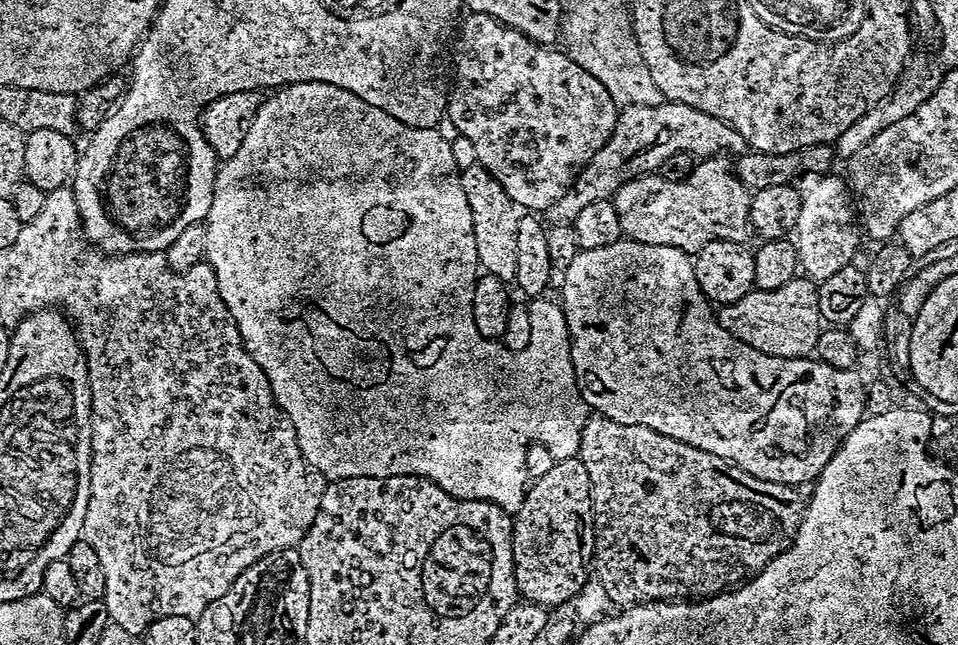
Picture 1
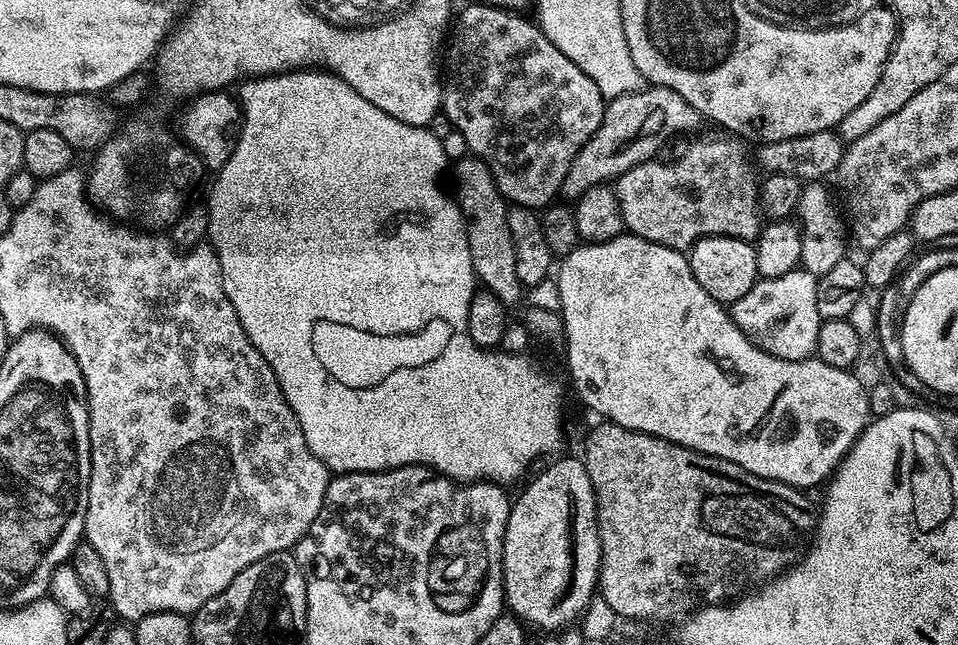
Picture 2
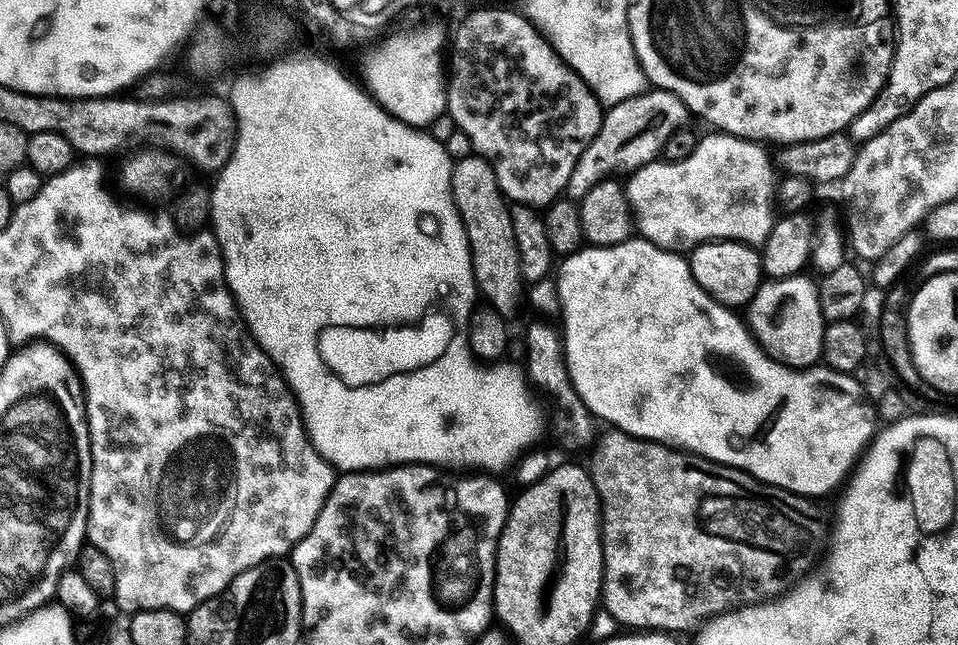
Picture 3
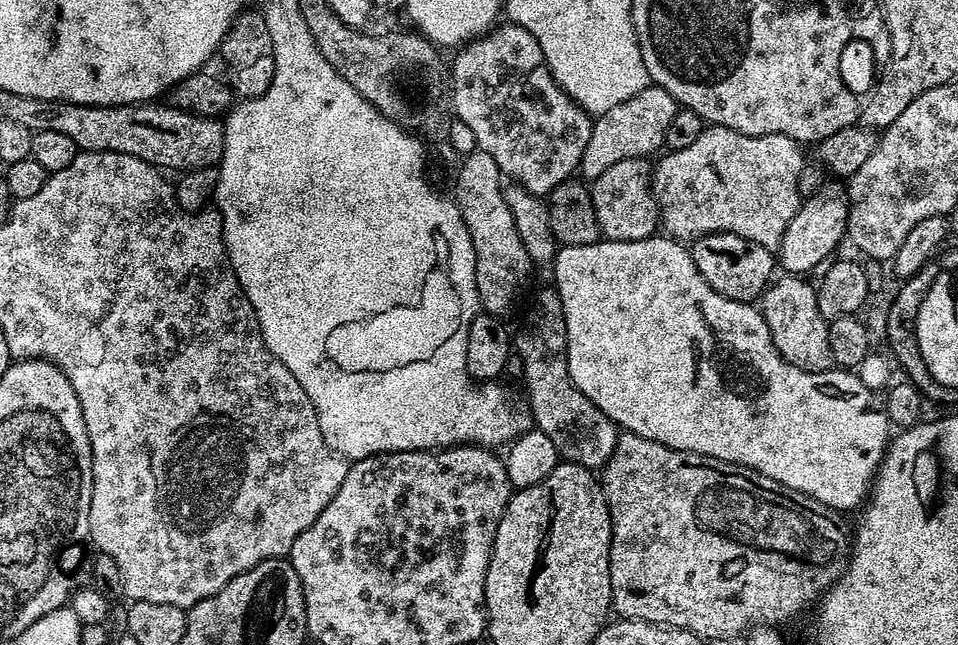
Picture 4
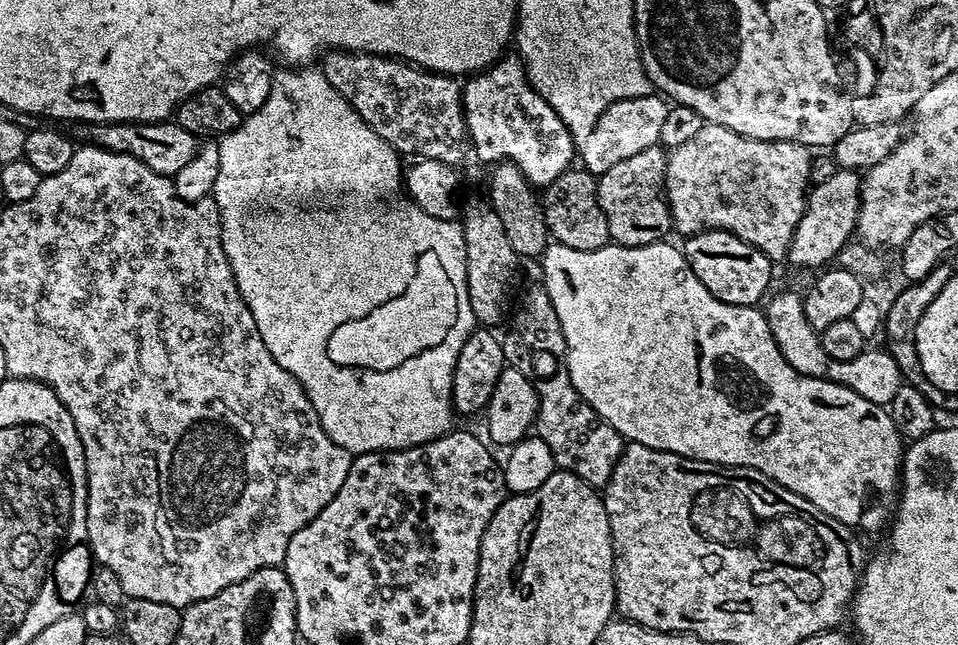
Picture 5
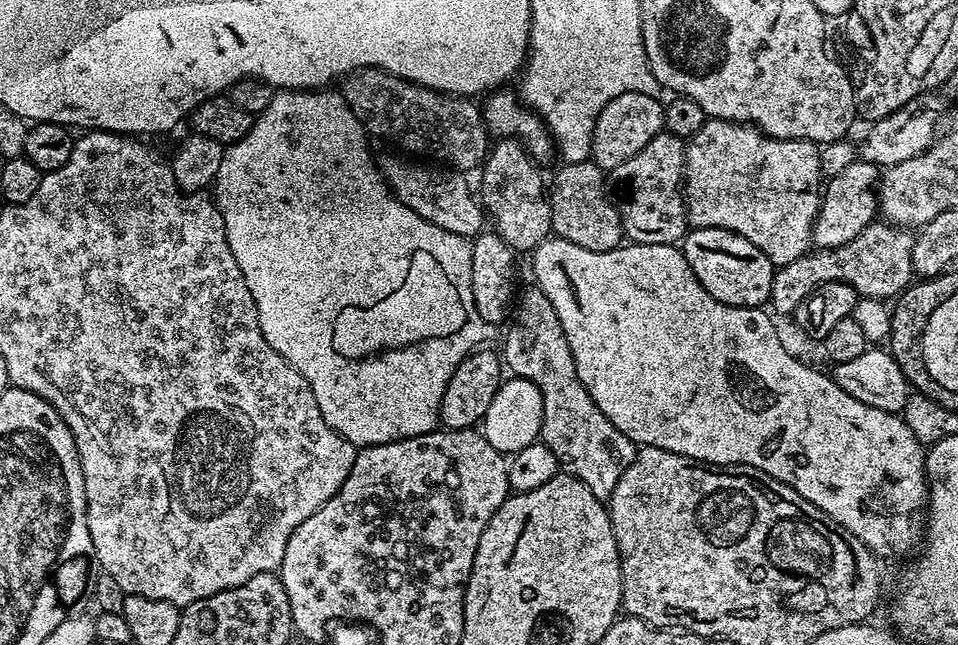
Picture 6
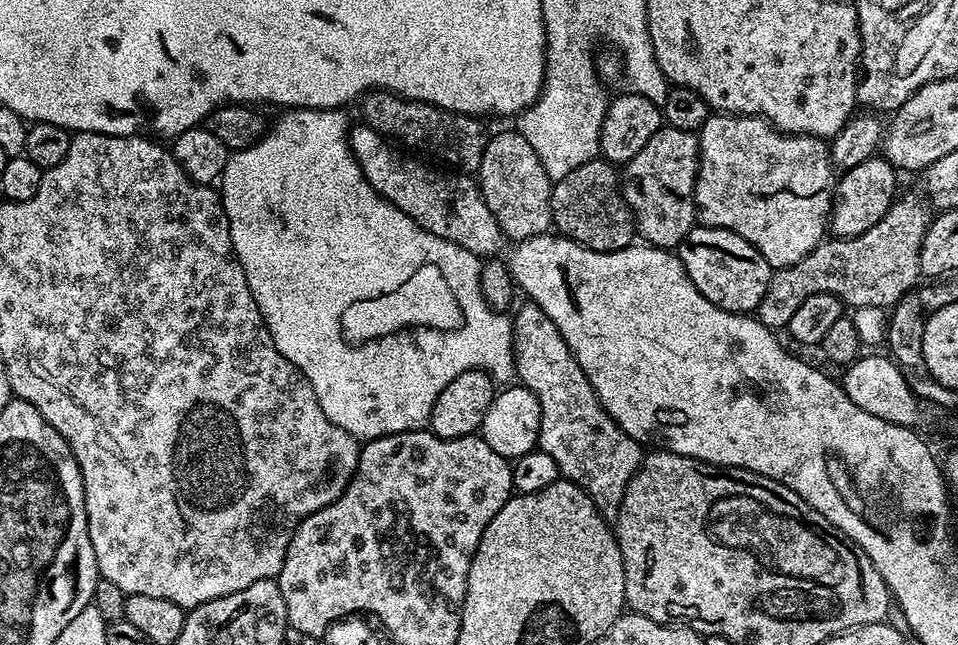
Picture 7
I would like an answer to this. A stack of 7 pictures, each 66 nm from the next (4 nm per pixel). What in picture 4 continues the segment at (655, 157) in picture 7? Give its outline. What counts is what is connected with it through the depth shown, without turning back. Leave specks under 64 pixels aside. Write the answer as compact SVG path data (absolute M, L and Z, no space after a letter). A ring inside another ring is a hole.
M647 159L614 162L602 170L598 178L591 181L590 191L594 216L597 219L599 235L614 242L638 242L657 235L660 212L650 185L650 164Z

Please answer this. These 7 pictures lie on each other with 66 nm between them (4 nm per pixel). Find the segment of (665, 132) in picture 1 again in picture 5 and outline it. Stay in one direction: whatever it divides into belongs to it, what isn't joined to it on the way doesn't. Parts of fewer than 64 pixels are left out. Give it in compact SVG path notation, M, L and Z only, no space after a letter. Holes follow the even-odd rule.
M660 94L614 102L601 114L598 122L594 122L594 130L590 130L588 137L579 145L578 160L582 168L599 178L603 172L610 170L610 166L614 166L614 162L622 162L622 158L630 158L633 154L642 154L642 150L657 147L660 144L662 122L669 107L669 101Z

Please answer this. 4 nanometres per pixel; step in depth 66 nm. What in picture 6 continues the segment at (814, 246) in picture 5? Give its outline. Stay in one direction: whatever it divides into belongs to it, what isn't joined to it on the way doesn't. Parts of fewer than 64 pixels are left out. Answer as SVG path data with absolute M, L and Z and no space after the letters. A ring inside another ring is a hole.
M857 158L842 170L842 174L831 177L823 185L820 209L812 227L812 244L817 249L846 246L846 242L858 238L862 230L874 223L878 216L878 181L881 175L881 169L875 164Z

